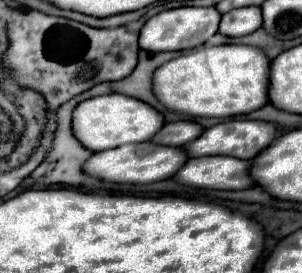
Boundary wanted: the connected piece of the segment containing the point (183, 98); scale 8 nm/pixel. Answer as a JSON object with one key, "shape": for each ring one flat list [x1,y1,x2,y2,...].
{"shape":[[202,46,178,56,154,72,154,94,176,112,192,118,228,118,248,114,268,102,270,58,256,46]]}

